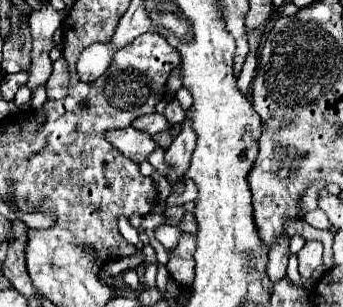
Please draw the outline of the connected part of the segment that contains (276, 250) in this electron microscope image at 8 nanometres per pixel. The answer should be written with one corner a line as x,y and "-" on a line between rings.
280,235
278,239
274,239
272,249
270,249
268,275
270,275
272,283
276,283
278,279
282,279
286,275
288,255
290,255
290,237
288,235

